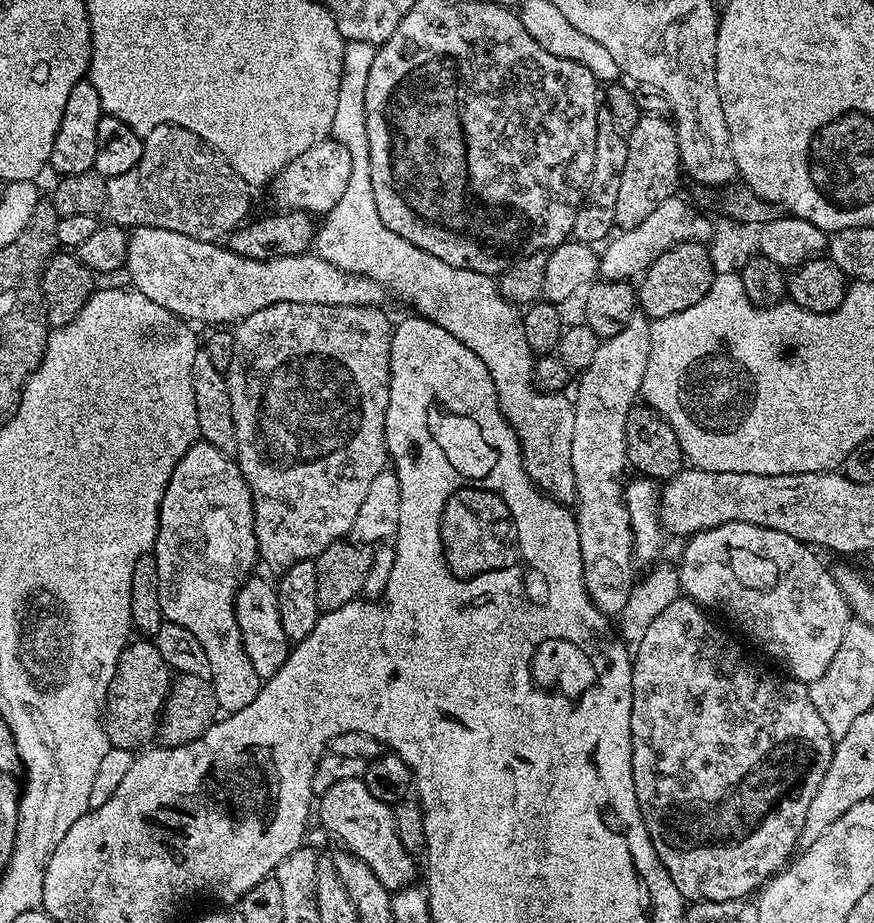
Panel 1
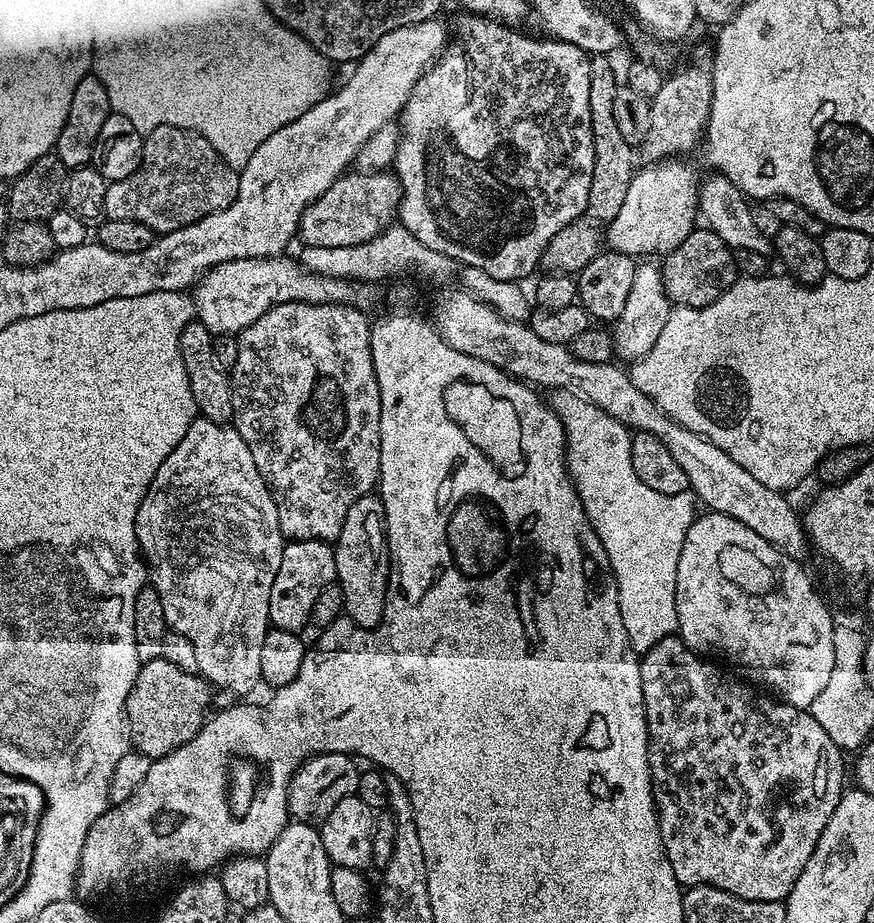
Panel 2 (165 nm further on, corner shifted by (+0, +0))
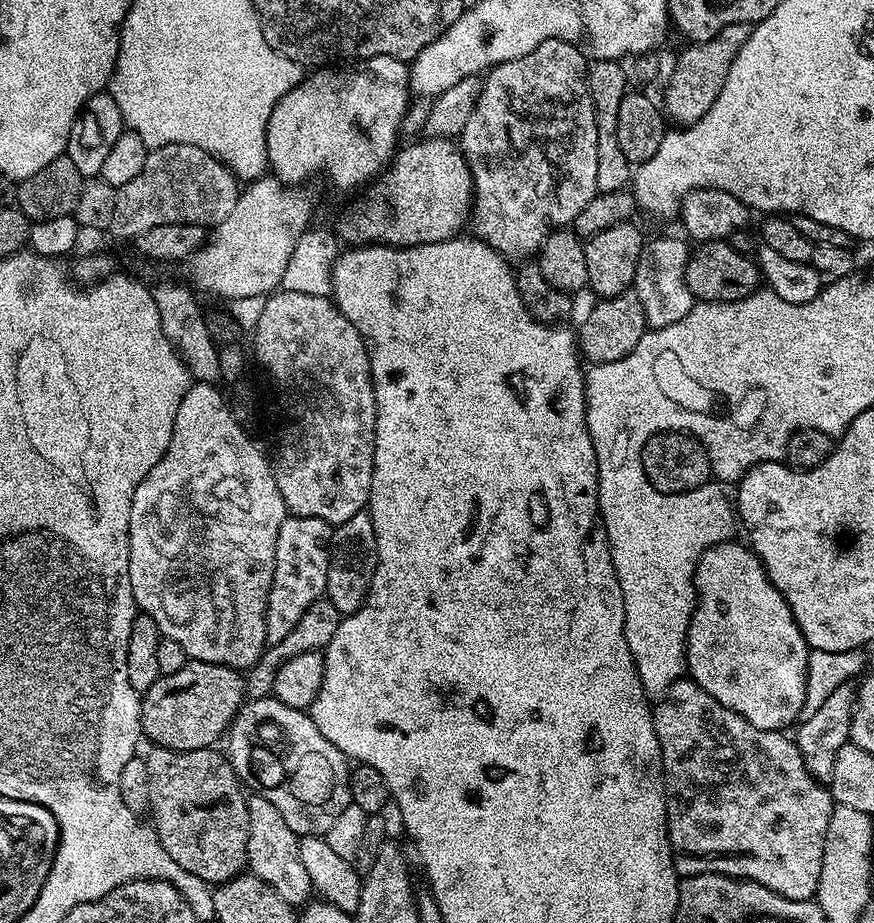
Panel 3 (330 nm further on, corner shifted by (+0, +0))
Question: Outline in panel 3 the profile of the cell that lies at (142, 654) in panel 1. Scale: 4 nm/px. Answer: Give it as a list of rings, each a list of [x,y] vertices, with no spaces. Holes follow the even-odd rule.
[[[189,659],[182,670],[157,678],[142,694],[140,731],[158,748],[189,752],[213,747],[220,735],[229,731],[245,703],[244,680],[239,671],[221,664],[203,664]]]

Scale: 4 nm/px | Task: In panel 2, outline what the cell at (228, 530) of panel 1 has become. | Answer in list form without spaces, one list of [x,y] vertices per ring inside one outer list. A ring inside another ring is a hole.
[[[198,418],[190,426],[190,430],[186,430],[186,438],[182,438],[182,442],[178,442],[176,449],[170,454],[170,458],[166,458],[166,462],[158,466],[158,474],[154,474],[154,482],[150,482],[142,498],[142,506],[138,506],[136,540],[140,544],[141,557],[146,561],[147,579],[162,600],[165,622],[171,631],[182,634],[190,638],[190,642],[194,642],[194,651],[200,667],[199,675],[203,676],[209,685],[229,694],[248,692],[255,684],[259,685],[262,670],[262,642],[266,639],[270,627],[268,623],[270,586],[274,586],[274,574],[278,574],[278,565],[282,562],[282,550],[286,538],[280,529],[278,506],[272,496],[272,489],[262,478],[258,466],[254,466],[254,454],[250,454],[250,446],[242,442],[242,434],[238,434],[238,430],[232,427],[231,423],[219,424]]]

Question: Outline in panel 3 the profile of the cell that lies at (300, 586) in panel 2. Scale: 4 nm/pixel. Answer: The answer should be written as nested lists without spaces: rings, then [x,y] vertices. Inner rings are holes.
[[[287,515],[278,530],[274,550],[274,578],[268,591],[266,634],[268,644],[278,646],[309,606],[326,593],[328,581],[328,549],[332,546],[333,525],[322,518]]]

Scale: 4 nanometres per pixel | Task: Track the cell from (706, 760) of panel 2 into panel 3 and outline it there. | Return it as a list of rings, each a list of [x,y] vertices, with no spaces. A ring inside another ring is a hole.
[[[691,678],[674,681],[667,691],[655,701],[652,721],[654,730],[658,734],[660,757],[664,763],[664,797],[668,803],[668,837],[672,843],[672,860],[676,864],[677,873],[681,877],[686,877],[717,872],[720,876],[731,876],[738,880],[753,880],[774,890],[782,898],[813,899],[816,895],[818,878],[822,874],[822,854],[834,801],[831,791],[810,774],[804,761],[804,755],[798,750],[795,739],[784,732],[758,730],[758,726],[750,726],[750,722],[742,714],[730,710],[722,702],[718,702],[710,694],[706,694],[706,690],[702,690],[702,686],[698,686]]]

